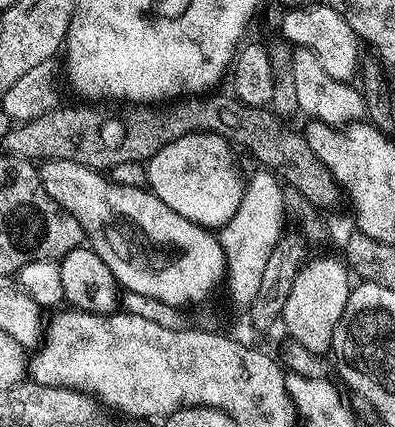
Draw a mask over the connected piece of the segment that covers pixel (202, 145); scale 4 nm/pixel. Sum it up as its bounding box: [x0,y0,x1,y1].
[146,134,244,228]

